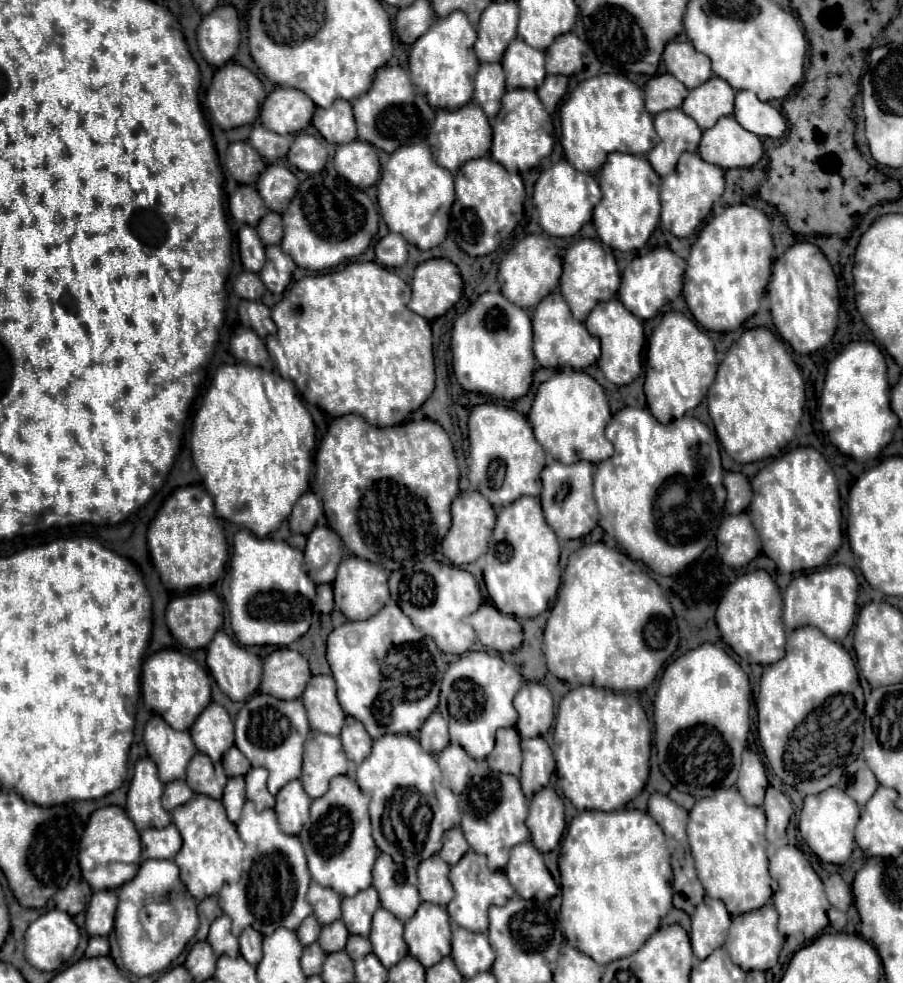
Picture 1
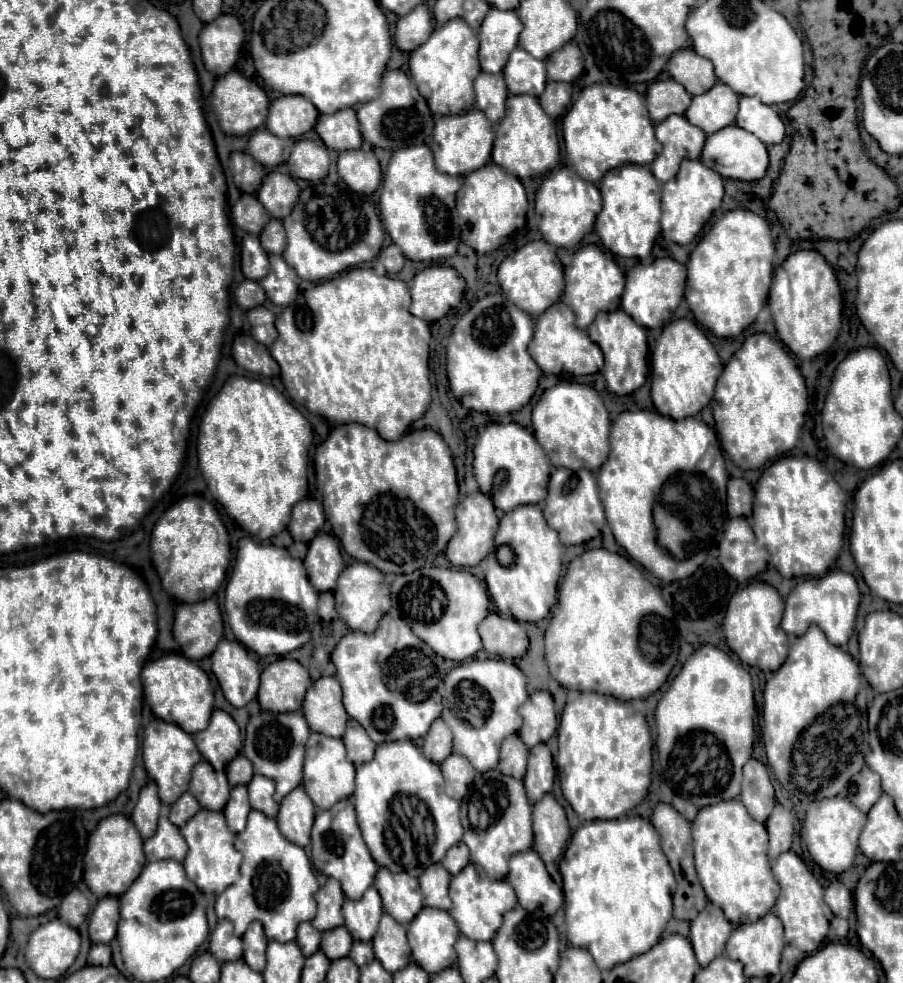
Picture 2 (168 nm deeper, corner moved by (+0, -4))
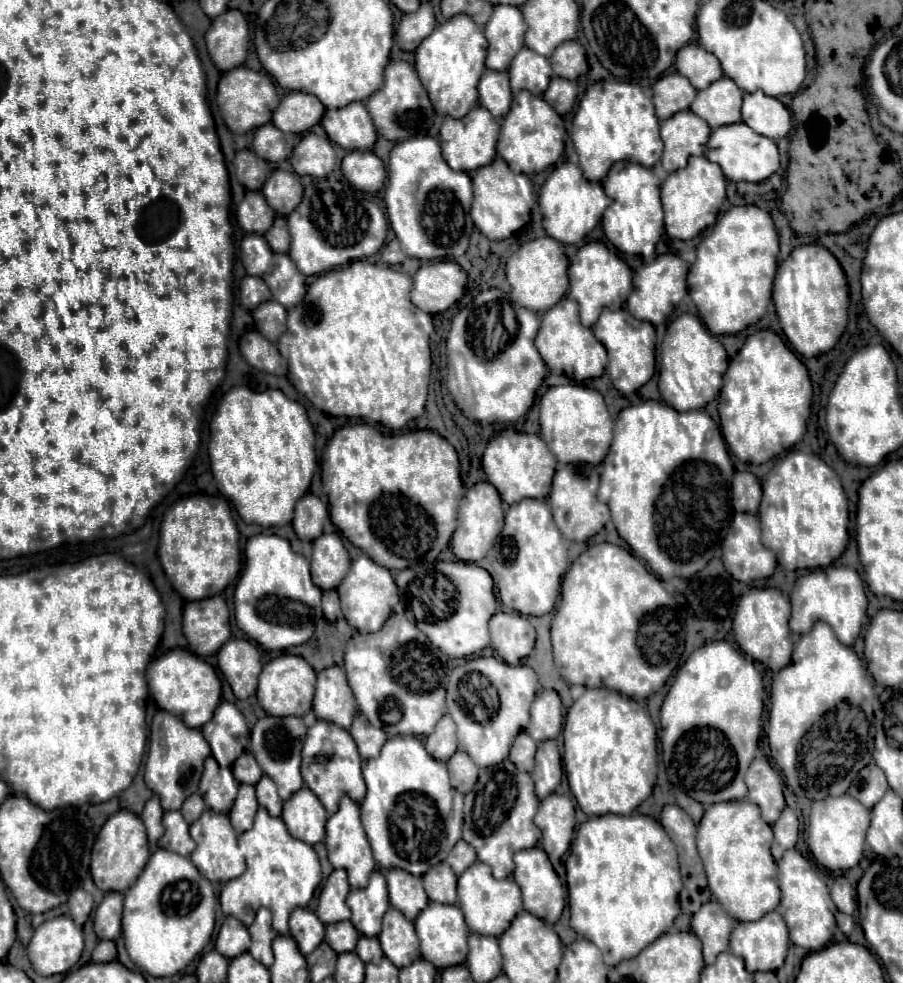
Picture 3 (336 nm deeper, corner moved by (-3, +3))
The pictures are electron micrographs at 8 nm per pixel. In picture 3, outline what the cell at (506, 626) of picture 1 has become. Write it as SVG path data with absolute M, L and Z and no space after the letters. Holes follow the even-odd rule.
M496 612L490 620L490 634L492 648L508 664L518 664L522 658L530 656L536 642L534 626L518 614Z

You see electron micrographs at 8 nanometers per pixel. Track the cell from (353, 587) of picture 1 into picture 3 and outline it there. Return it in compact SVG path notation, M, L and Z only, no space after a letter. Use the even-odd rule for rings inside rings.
M360 554L350 564L350 572L346 574L346 580L342 582L342 588L344 588L344 592L338 592L338 596L340 596L342 612L344 612L344 618L348 620L348 624L352 628L356 628L358 632L378 632L384 626L384 622L388 620L388 616L392 614L390 596L396 596L396 592L398 592L390 570L376 564L374 560L370 560L370 556Z

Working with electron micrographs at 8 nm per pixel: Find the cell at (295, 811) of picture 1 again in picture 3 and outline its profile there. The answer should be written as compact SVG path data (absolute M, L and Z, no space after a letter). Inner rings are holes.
M306 786L284 802L282 820L286 822L288 832L306 844L322 842L326 836L328 812Z

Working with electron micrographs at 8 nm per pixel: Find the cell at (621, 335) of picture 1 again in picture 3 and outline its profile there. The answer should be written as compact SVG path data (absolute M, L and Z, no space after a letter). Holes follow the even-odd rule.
M606 308L606 312L602 312L598 322L592 326L592 330L594 330L594 336L598 336L598 340L604 344L604 348L608 352L608 368L606 368L608 376L622 394L636 392L640 386L644 386L654 376L656 332L650 322L638 320L638 318L630 316L630 312L626 312L626 310L612 312Z

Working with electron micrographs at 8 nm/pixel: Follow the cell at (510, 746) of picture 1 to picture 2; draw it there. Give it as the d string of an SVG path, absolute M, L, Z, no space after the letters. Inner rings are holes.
M517 733L509 735L501 743L501 757L499 757L499 767L497 769L503 771L503 775L523 779L525 767L527 767L527 755L529 755L529 749L519 739L519 735Z

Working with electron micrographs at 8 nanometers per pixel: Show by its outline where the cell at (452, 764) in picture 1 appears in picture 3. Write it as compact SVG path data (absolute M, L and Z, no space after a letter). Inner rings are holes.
M458 750L448 760L448 772L450 772L450 782L462 794L470 792L470 788L474 788L474 784L478 780L478 766L474 764L474 760L464 750Z

